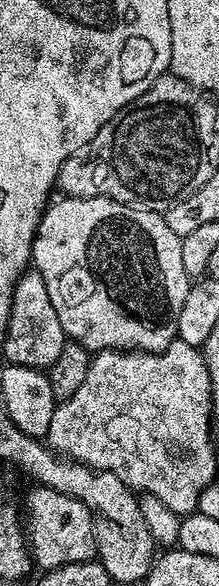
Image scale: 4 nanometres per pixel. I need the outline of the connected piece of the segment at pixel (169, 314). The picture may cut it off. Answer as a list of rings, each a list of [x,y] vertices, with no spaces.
[[[67,196],[56,200],[42,214],[42,220],[38,223],[38,229],[34,235],[30,258],[33,271],[38,272],[40,278],[44,278],[44,286],[48,286],[48,298],[52,298],[52,307],[56,309],[56,315],[60,318],[60,326],[64,326],[67,337],[73,343],[87,348],[92,354],[115,350],[165,352],[166,347],[177,337],[180,309],[184,306],[184,298],[188,298],[188,290],[192,283],[192,277],[184,274],[184,261],[180,254],[182,237],[172,234],[172,230],[168,230],[168,222],[163,213],[151,212],[149,208],[136,208],[132,204],[121,204],[103,196],[96,198]]]

